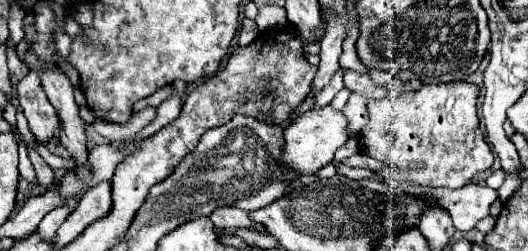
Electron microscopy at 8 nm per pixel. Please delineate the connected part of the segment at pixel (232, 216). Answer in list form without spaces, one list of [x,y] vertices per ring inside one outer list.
[[[234,206],[218,208],[216,212],[212,212],[210,220],[214,222],[216,228],[248,228],[248,230],[254,230],[254,232],[260,232],[260,234],[266,232],[260,224],[256,224],[250,218],[250,212],[234,208]]]

